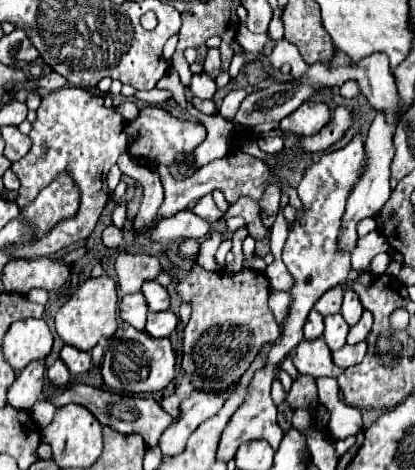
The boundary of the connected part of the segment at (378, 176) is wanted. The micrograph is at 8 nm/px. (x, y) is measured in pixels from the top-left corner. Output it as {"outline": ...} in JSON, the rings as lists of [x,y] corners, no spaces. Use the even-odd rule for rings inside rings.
{"outline":[[[377,113],[371,129],[369,129],[369,135],[367,135],[367,153],[369,153],[369,163],[365,165],[365,173],[361,177],[361,181],[357,183],[357,189],[353,189],[353,193],[349,195],[349,201],[347,201],[347,211],[343,215],[343,223],[341,223],[341,233],[339,233],[339,247],[341,249],[355,249],[357,247],[357,223],[365,217],[371,217],[371,215],[379,215],[383,205],[389,201],[391,197],[391,187],[389,187],[389,165],[391,165],[391,159],[393,159],[393,129],[395,129],[395,123],[389,125],[385,123],[385,119],[381,117],[381,113]]]}

